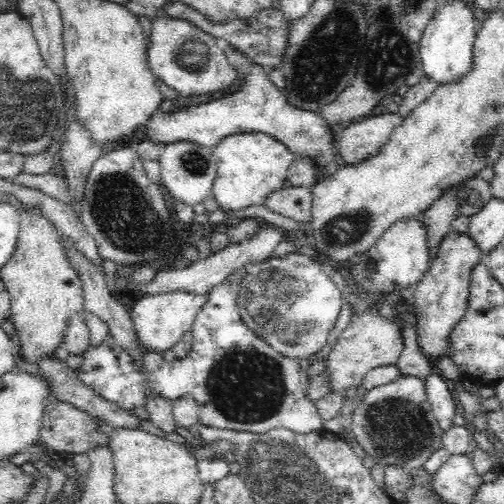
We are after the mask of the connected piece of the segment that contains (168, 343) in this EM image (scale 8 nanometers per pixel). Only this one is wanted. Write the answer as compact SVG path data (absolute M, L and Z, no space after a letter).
M176 289L174 292L146 294L130 308L130 316L141 349L162 356L170 351L182 336L191 331L196 314L208 300L206 293L190 293Z

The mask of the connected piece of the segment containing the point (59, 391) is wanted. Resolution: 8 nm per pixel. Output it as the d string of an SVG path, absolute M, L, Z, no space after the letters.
M54 356L43 357L38 366L53 385L52 400L72 404L80 411L87 412L92 418L100 417L111 428L140 429L145 420L119 408L118 404L108 402L97 396L85 386L76 375L76 371L68 368L66 362L59 362Z

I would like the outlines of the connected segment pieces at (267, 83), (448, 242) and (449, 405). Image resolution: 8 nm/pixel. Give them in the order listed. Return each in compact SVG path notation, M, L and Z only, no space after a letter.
M218 39L225 51L228 62L245 78L245 83L236 94L226 95L216 102L208 102L182 109L173 115L170 112L154 112L144 125L146 132L154 142L168 144L177 140L190 140L204 147L215 147L226 136L234 133L265 133L276 137L296 158L316 163L316 175L325 178L332 176L346 162L336 151L336 140L332 127L318 113L300 110L290 106L287 95L276 87L264 67L250 62L244 54L231 46L224 39Z
M454 230L442 240L434 264L429 266L427 272L417 282L418 287L413 302L418 321L416 328L419 348L424 356L433 361L447 356L449 352L450 332L453 331L454 325L462 320L468 308L471 270L481 262L483 255L467 232L457 233Z
M432 374L425 380L425 392L431 410L438 419L442 430L452 428L454 426L452 417L460 408L457 398L449 389L449 382L440 375Z

